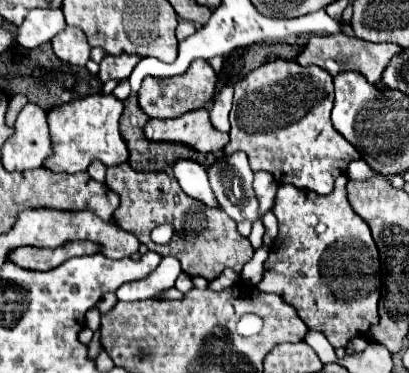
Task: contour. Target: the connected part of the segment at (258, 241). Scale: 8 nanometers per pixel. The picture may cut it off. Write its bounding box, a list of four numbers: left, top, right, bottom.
[248,216,265,250]

